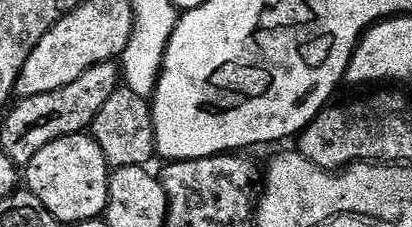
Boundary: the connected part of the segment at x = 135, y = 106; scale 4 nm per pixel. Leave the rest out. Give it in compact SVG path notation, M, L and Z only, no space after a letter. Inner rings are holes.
M124 85L104 101L100 113L96 113L92 124L92 134L100 149L104 153L111 168L146 167L149 159L154 155L154 146L160 143L160 135L156 130L154 112L151 104L140 93L132 93Z

